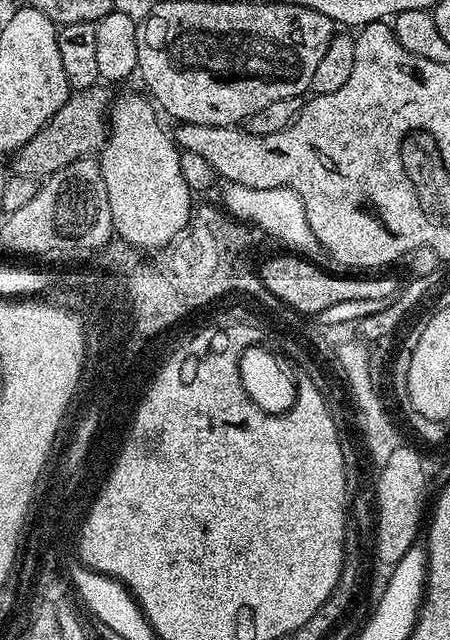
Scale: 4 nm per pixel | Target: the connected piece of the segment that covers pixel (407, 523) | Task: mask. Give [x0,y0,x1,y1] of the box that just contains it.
[376,452,428,568]

